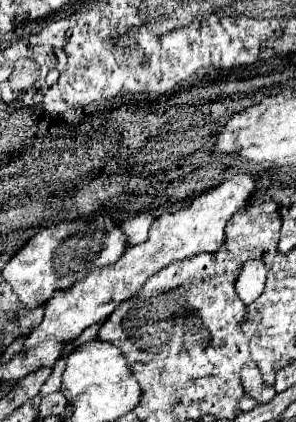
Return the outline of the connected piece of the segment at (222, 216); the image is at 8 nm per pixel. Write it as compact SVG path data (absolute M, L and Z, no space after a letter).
M237 174L221 182L211 192L195 198L187 208L159 216L149 230L149 238L143 244L137 244L137 248L127 248L125 254L115 264L105 268L95 268L87 278L77 282L73 288L57 292L45 304L45 316L41 324L31 330L27 338L27 348L39 346L49 336L57 340L77 338L87 326L105 320L123 300L135 296L145 284L145 280L157 274L161 268L199 252L215 252L225 240L227 220L247 204L253 190L255 190L255 178L251 174Z

